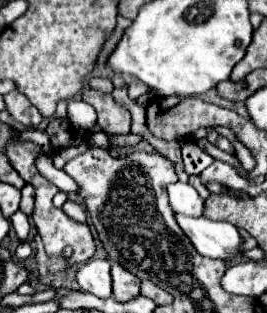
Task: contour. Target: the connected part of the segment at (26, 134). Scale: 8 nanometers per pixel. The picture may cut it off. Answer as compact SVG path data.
M27 128L23 132L17 132L17 136L21 136L23 140L29 140L29 142L39 142L41 148L51 148L51 142L49 142L49 136L45 132L39 132L35 128Z

